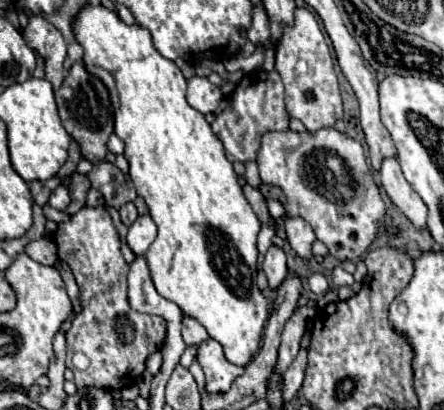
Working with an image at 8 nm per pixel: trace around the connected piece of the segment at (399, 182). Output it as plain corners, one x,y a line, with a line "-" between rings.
385,159
381,165
381,183
389,199
405,213
405,217
419,229
427,231
427,205
423,199
407,185
397,159

